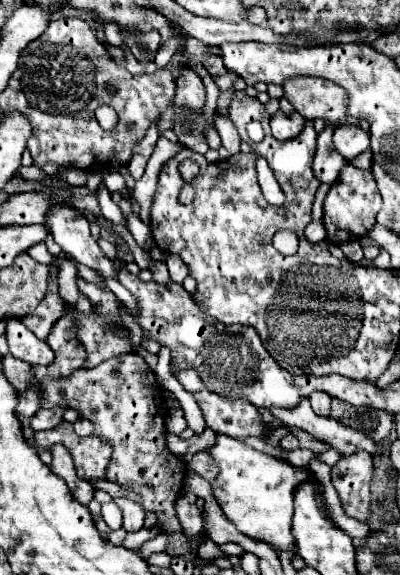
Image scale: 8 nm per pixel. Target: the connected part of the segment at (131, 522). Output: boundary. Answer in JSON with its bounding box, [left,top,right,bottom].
[115,498,145,532]

